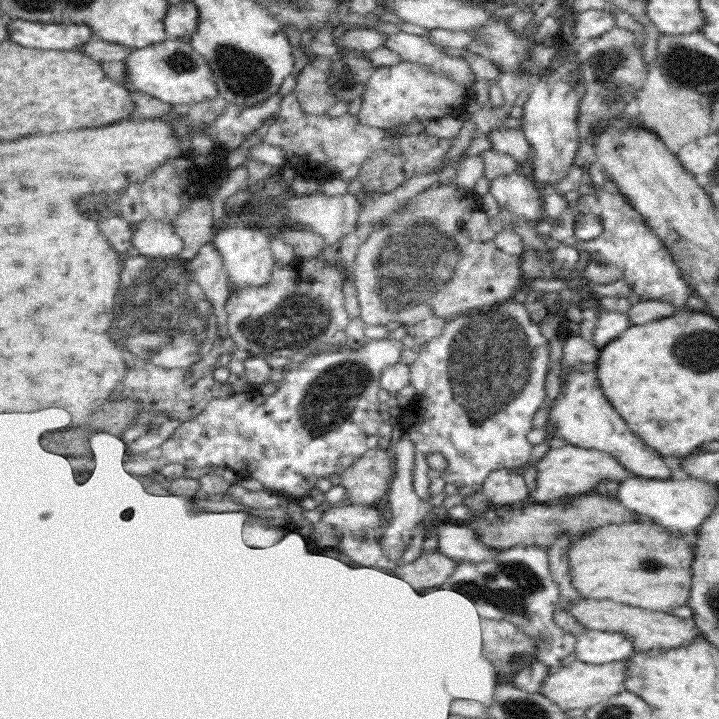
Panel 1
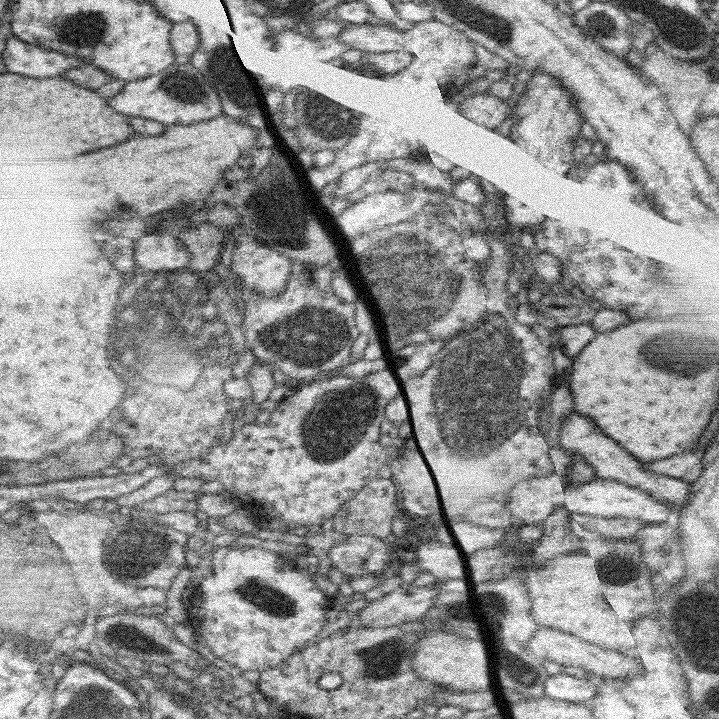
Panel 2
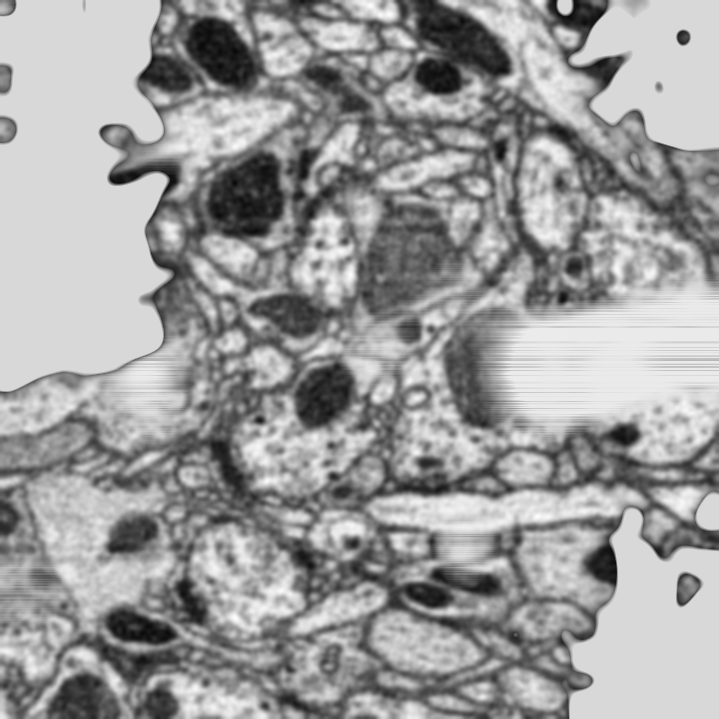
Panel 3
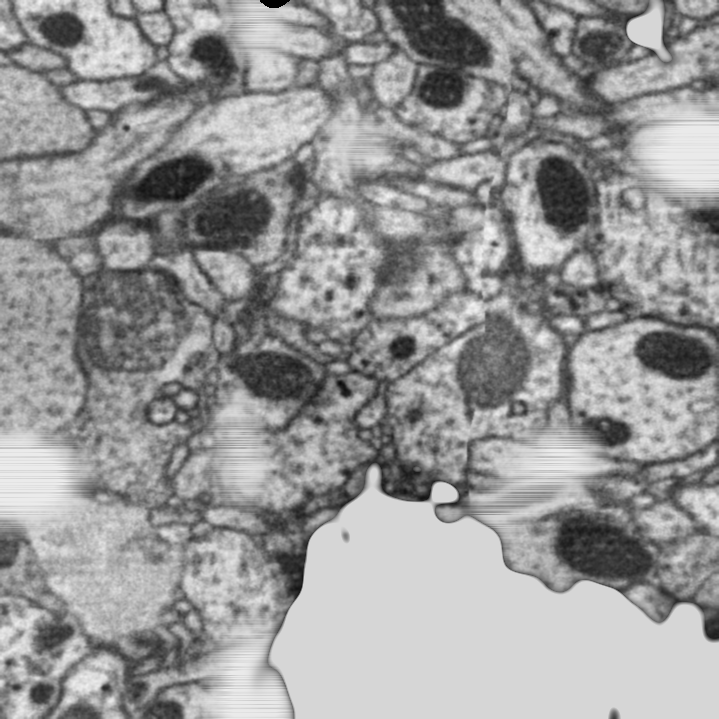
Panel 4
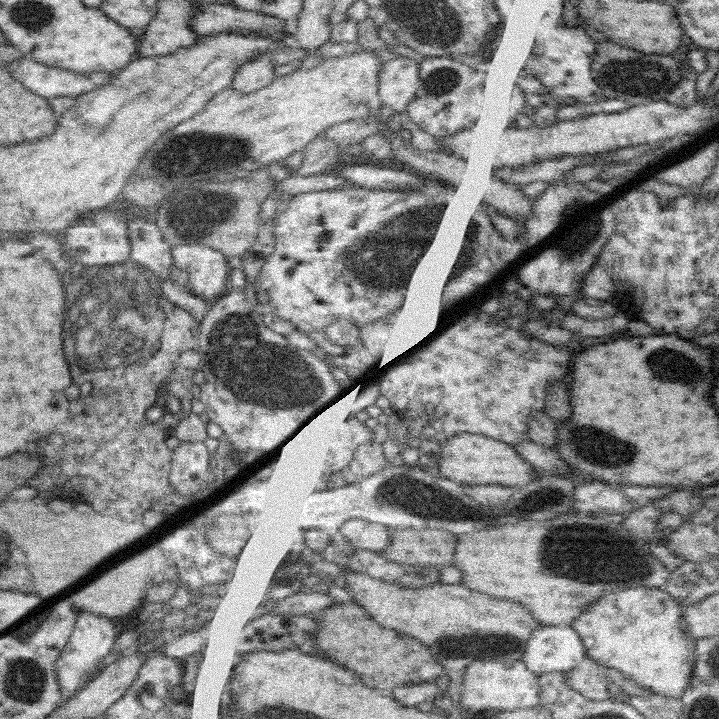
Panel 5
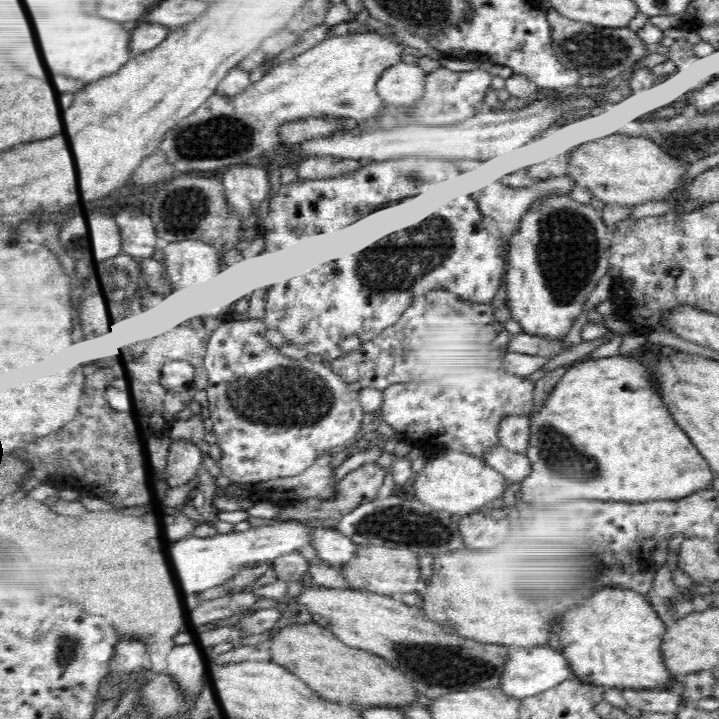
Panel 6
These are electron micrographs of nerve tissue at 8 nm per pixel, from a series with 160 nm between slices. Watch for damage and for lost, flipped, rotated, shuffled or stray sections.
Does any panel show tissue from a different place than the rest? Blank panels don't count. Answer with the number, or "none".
none

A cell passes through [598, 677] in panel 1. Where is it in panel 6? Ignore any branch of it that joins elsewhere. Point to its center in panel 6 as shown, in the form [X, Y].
[475, 711]

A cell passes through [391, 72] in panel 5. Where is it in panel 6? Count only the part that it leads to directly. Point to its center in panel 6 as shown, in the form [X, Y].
[402, 83]

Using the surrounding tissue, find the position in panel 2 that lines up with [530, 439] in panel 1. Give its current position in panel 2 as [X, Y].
[523, 467]

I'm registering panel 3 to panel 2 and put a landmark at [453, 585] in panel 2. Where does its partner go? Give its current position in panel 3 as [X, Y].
[438, 567]

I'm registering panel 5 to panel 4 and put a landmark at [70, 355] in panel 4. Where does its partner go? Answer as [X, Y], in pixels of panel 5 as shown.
[63, 351]

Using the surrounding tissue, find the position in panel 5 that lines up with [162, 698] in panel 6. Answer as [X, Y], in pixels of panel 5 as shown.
[124, 676]

